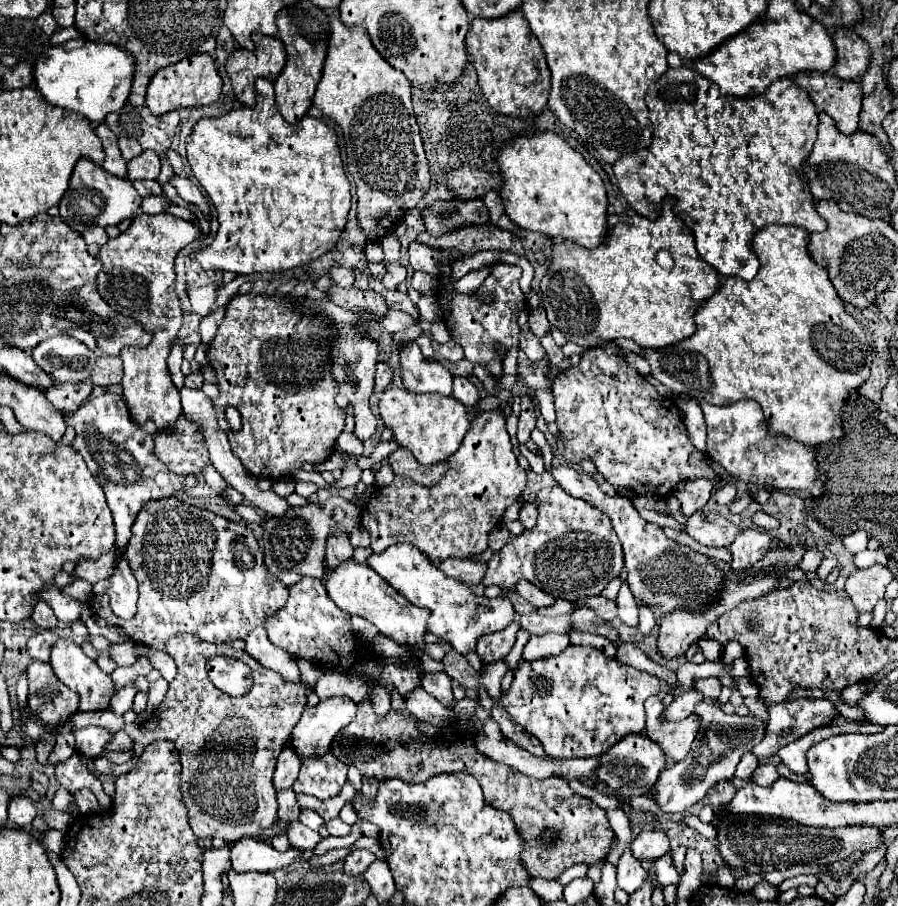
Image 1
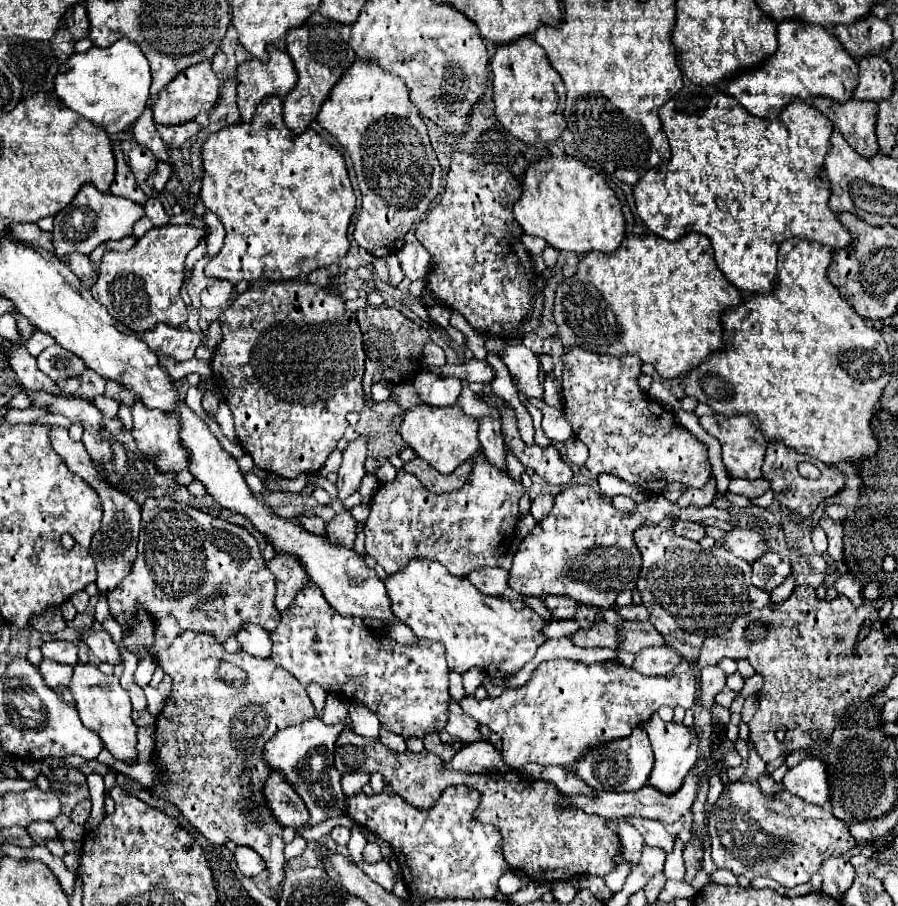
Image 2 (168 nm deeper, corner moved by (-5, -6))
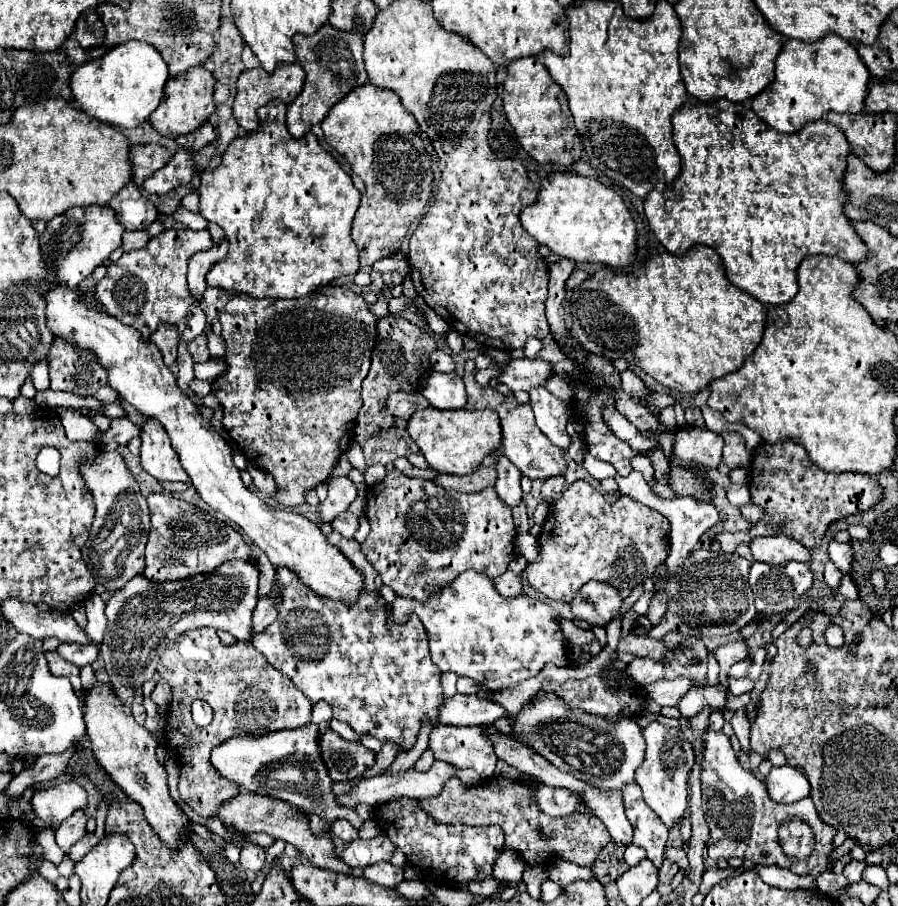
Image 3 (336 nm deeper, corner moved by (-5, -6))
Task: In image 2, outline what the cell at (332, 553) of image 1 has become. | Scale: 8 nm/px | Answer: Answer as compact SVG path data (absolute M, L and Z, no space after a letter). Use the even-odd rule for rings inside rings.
M339 512L327 524L327 532L329 532L329 542L341 544L345 548L353 548L357 536L357 520L349 512Z

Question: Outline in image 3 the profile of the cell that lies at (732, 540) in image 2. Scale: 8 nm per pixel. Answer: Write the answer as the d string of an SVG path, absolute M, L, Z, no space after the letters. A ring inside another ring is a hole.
M759 536L749 542L749 550L753 560L779 566L787 560L797 562L809 562L811 554L805 546L801 546L797 540L787 536Z

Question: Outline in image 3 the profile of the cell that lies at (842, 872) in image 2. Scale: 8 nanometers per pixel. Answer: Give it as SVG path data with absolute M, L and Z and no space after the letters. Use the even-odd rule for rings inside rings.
M851 860L845 868L843 868L843 876L849 880L849 882L859 882L861 880L861 872L865 868L865 862L857 862L857 860Z

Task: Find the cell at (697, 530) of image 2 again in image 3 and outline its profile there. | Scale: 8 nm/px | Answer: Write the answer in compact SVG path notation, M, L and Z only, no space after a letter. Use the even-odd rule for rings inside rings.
M793 440L765 444L761 442L753 452L751 462L751 503L763 506L765 516L753 530L737 534L717 534L715 542L725 554L735 552L739 542L749 542L755 536L789 536L807 548L815 548L827 530L827 524L859 512L861 508L871 508L881 498L881 486L867 474L827 474L809 462L807 452L801 444Z

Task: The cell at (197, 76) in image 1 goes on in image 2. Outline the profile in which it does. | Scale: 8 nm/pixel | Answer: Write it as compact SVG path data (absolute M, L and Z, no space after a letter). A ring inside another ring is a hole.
M199 62L199 64L183 70L183 74L179 74L179 78L175 78L175 82L169 82L159 92L157 100L151 106L153 120L161 126L177 126L177 124L185 124L189 120L193 120L199 112L211 112L211 108L215 106L215 102L219 98L217 88L219 88L219 78L211 70L211 62Z

